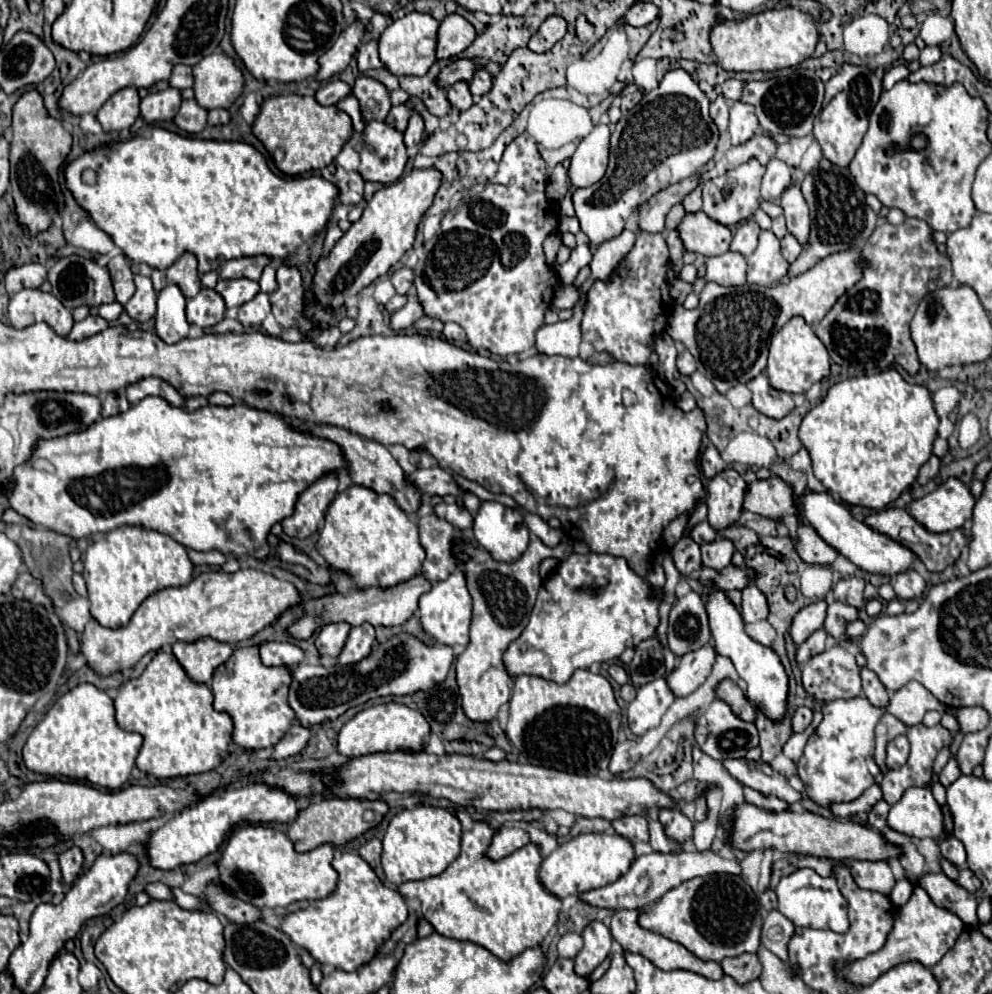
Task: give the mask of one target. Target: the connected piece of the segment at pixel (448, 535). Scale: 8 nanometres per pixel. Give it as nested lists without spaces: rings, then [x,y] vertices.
[[[423,503],[423,509],[419,509],[419,539],[425,549],[425,561],[419,573],[427,581],[443,581],[459,567],[459,561],[451,561],[451,557],[447,557],[447,545],[451,545],[455,537],[463,537],[461,531],[447,521],[439,521],[433,507]]]

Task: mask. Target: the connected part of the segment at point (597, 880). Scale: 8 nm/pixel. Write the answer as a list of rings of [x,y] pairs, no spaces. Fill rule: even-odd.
[[[581,833],[559,845],[549,857],[543,859],[539,879],[543,881],[543,885],[547,885],[547,889],[551,889],[551,893],[563,899],[567,895],[579,895],[617,881],[621,875],[627,873],[633,859],[635,851],[629,839],[617,833]]]

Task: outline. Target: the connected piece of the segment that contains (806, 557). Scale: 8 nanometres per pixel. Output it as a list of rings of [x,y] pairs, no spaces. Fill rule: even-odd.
[[[801,523],[797,533],[799,533],[799,541],[795,543],[797,553],[805,563],[833,565],[833,561],[839,557],[839,553],[831,545],[827,545],[809,523]]]

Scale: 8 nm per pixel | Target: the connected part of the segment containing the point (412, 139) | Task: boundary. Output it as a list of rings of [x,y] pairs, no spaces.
[[[413,113],[409,117],[409,125],[407,125],[403,137],[405,137],[405,145],[407,147],[421,145],[421,141],[423,141],[423,119],[421,119],[419,113]]]

